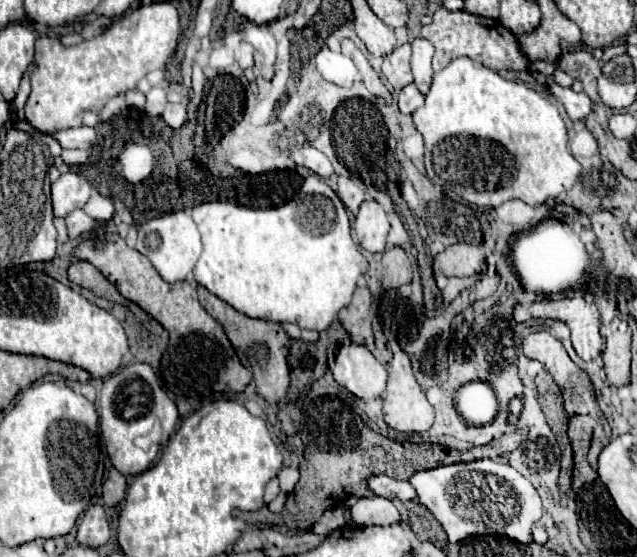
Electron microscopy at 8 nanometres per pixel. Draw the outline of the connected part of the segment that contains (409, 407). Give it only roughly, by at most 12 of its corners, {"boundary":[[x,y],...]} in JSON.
{"boundary":[[394,348],[388,364],[384,422],[398,432],[426,432],[434,410]]}

